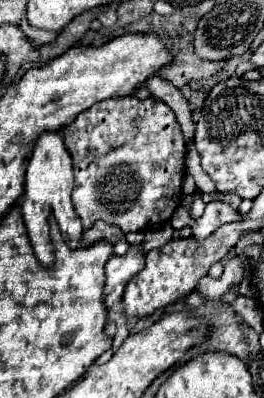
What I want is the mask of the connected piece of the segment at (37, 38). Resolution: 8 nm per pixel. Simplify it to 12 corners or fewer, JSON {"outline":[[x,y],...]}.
{"outline":[[24,16],[19,26],[37,46],[54,42],[60,31],[30,26]]}

